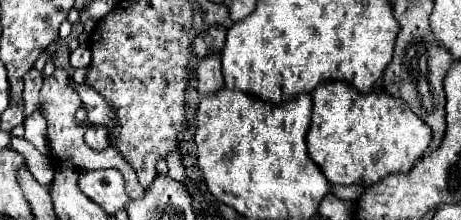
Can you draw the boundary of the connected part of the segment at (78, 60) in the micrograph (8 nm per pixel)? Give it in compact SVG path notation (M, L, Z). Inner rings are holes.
M83 42L83 44L79 44L79 48L75 48L75 50L71 52L69 62L71 62L71 66L73 66L73 68L89 66L89 62L91 62L91 50L89 50L89 46L87 46L85 42Z

